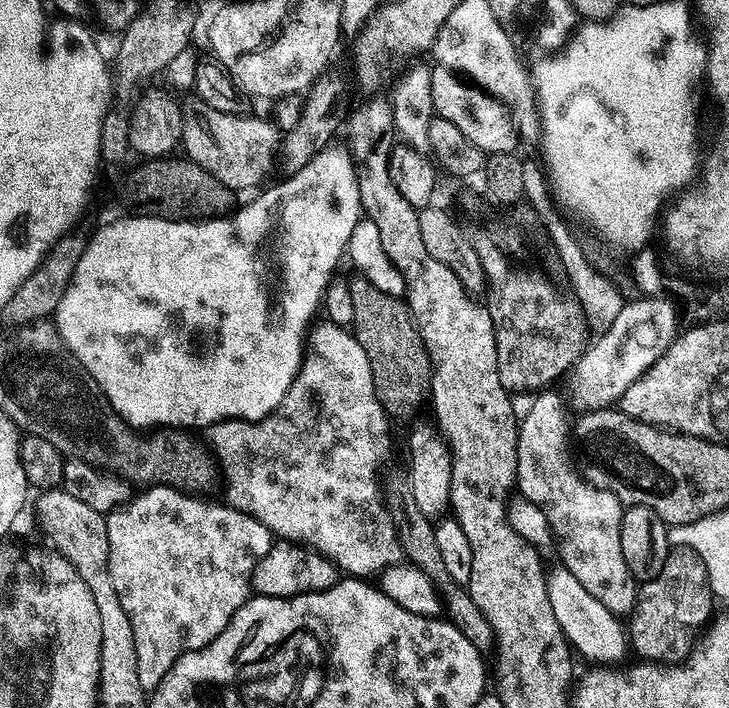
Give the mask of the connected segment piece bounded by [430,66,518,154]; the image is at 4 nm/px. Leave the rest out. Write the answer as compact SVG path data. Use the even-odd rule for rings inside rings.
M439 66L432 68L432 95L433 113L446 122L454 122L474 146L478 146L485 154L493 152L516 152L518 146L518 131L516 121L513 119L509 105L503 100L496 99L491 93L477 88L471 82L465 82L457 73L451 72L449 68Z

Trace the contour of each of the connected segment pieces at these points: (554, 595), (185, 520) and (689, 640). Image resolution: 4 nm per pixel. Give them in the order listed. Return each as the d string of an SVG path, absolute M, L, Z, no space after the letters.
M556 562L556 565L552 567L552 565L547 569L547 572L545 573L545 576L547 578L547 593L549 595L550 599L550 606L553 607L554 611L554 618L557 619L559 626L562 627L563 634L568 639L569 645L580 655L580 653L592 660L592 661L598 664L614 664L617 663L618 659L620 659L625 650L628 650L628 636L624 627L624 630L621 626L623 624L621 622L621 619L613 614L612 611L606 609L606 606L602 604L602 602L599 602L598 598L594 598L592 594L588 590L586 590L585 586L583 586L582 582L578 581L578 578L574 577L574 574L572 574L568 567L566 567L562 562Z
M157 485L147 487L141 494L133 495L132 499L115 512L107 513L106 530L108 531L108 569L110 570L110 582L114 582L114 590L118 594L118 602L122 602L122 610L130 618L130 626L134 630L134 650L138 654L138 682L146 690L154 690L166 678L170 666L178 662L178 658L187 652L193 652L199 648L204 648L234 618L234 614L239 608L250 599L250 585L252 582L252 571L256 569L258 561L267 554L273 546L273 532L254 519L250 514L240 512L227 503L211 504L208 498L201 498L199 495L189 495L187 492L179 492L174 487L167 485Z
M673 547L664 569L653 580L643 581L638 592L638 601L630 618L630 644L633 649L636 647L640 655L637 657L658 664L687 661L702 629L713 615L712 604L712 587L702 558L692 548Z

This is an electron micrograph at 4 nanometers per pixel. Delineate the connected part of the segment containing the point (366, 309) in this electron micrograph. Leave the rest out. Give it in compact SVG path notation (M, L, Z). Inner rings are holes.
M364 277L355 279L349 281L354 305L351 327L362 350L366 350L376 397L389 417L408 420L423 404L429 403L432 394L432 363L428 351L416 329L407 301L383 294Z

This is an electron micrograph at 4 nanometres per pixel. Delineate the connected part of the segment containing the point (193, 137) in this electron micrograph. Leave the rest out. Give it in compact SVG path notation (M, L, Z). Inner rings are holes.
M201 98L184 100L184 135L182 152L193 160L206 174L214 174L222 186L233 190L240 188L259 189L265 183L268 171L272 168L272 159L277 159L282 136L271 119L259 120L253 114L236 115L216 110ZM261 183L261 184L260 184ZM260 184L260 185L259 185Z

